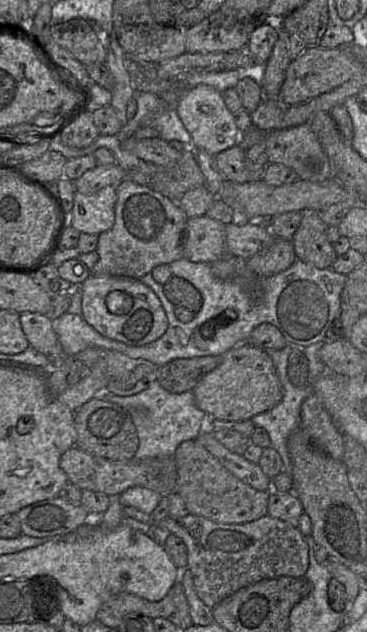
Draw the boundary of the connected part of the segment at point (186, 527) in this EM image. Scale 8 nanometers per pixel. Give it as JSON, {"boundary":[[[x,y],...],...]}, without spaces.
{"boundary":[[[188,514],[182,518],[166,517],[154,527],[168,530],[184,542],[187,569],[192,574],[195,591],[211,609],[248,585],[281,576],[304,577],[308,569],[309,548],[303,534],[298,528],[267,514],[240,524],[218,523]]]}

